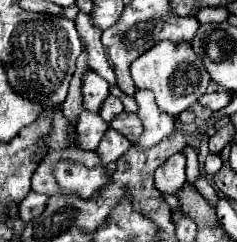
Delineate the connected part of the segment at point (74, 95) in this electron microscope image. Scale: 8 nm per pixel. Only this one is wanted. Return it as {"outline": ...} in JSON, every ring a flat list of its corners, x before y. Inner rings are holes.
{"outline":[[84,53,78,57,76,65,78,65,78,69,76,69,72,81,70,81,68,97,66,97,66,101,60,105,62,111,64,111,64,115,66,115,66,119,70,119,72,123,76,123,76,115,78,115,80,109,82,109,82,93,80,93,80,85,82,85,82,73,88,69,88,65,86,65,86,55,84,55]]}

